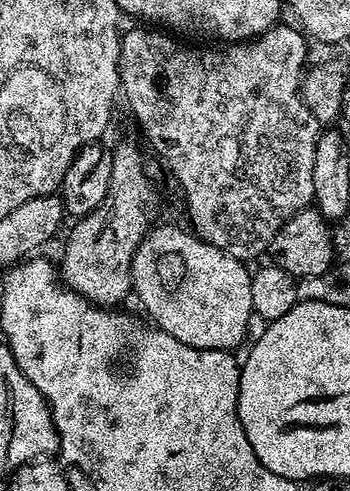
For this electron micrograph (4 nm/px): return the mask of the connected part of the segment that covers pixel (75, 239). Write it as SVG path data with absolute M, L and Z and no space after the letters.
M131 143L114 144L111 156L113 173L109 177L109 193L105 193L105 201L101 201L97 209L82 216L76 222L79 224L66 232L63 267L61 263L61 278L66 286L96 307L108 309L132 294L133 257L156 222L155 214L159 211L159 195L143 168L138 149Z

